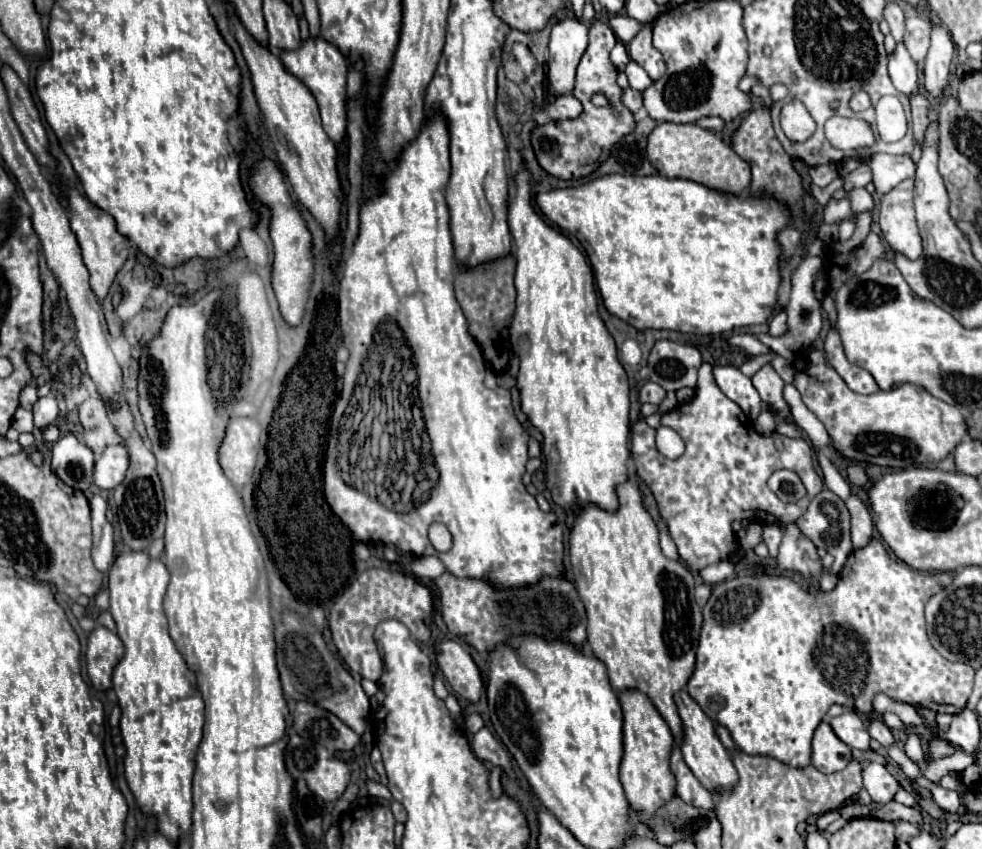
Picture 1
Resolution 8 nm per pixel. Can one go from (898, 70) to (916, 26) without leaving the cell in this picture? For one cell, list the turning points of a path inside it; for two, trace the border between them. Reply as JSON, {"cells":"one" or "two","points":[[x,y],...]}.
{"cells":"two","points":[[903,42],[905,44],[905,47],[907,47],[908,52],[911,54],[912,60],[915,60],[920,64]]}

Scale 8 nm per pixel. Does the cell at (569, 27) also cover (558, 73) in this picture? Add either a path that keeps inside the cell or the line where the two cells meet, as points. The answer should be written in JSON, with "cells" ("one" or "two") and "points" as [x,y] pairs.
{"cells":"one","points":[[569,42],[561,69]]}

